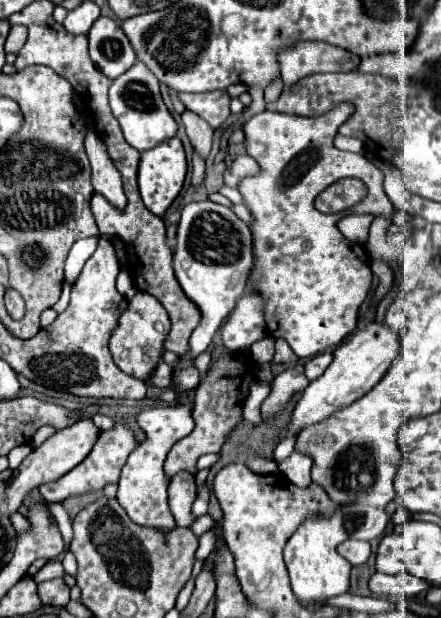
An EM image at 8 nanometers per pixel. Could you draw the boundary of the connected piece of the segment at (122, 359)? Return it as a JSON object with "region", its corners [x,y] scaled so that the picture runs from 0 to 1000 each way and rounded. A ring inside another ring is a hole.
{"region":[[[308,472],[290,485],[290,498],[277,505],[277,511],[268,515],[268,528],[249,540],[249,573],[263,592],[295,608],[336,615],[340,602],[363,586],[381,534],[385,534],[385,515],[372,495],[363,495],[363,489],[354,489],[354,482],[345,482],[340,476]]]}

